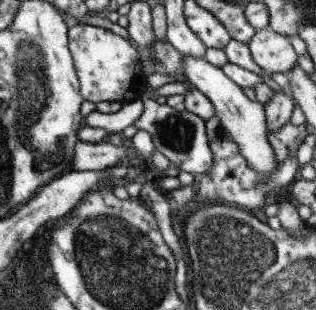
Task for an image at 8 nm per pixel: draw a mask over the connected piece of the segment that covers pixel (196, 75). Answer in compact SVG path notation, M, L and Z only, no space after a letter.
M183 55L184 75L189 83L202 92L214 106L215 115L221 123L221 129L236 142L247 164L258 173L273 173L277 166L272 144L268 142L268 123L265 105L252 101L244 94L242 88L232 82L222 71L214 67L205 57Z

